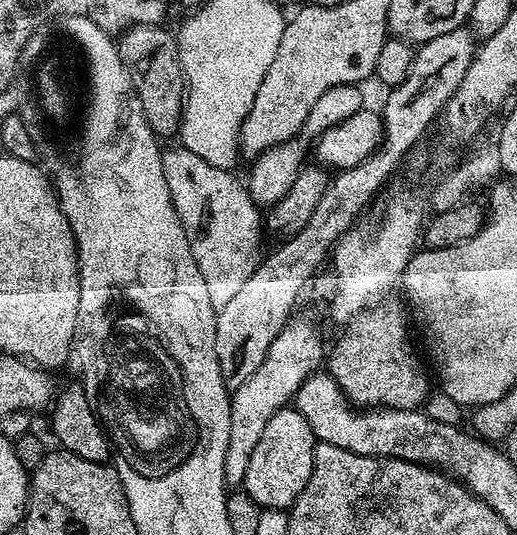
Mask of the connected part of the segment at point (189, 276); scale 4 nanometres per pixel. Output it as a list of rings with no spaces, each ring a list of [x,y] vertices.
[[[64,16],[61,17],[60,27],[69,32],[74,32],[82,44],[86,44],[86,52],[90,52],[90,64],[94,64],[94,116],[90,116],[90,132],[86,135],[88,141],[88,154],[84,158],[84,170],[80,176],[65,180],[56,185],[56,195],[62,206],[62,213],[68,218],[70,228],[74,232],[74,243],[78,245],[78,277],[80,278],[80,310],[76,314],[76,330],[74,331],[74,341],[70,344],[70,351],[73,359],[78,359],[78,364],[82,370],[89,370],[96,366],[96,357],[100,355],[100,350],[108,347],[108,332],[106,313],[114,300],[114,292],[122,292],[122,296],[131,304],[134,312],[143,312],[148,314],[151,325],[162,331],[161,339],[164,341],[168,354],[176,358],[180,370],[186,371],[186,393],[190,400],[190,408],[194,408],[194,416],[198,416],[198,424],[202,428],[227,428],[232,426],[232,414],[230,413],[231,389],[226,387],[224,374],[220,374],[220,362],[216,358],[216,318],[218,317],[216,309],[212,306],[212,301],[208,298],[207,285],[204,277],[200,274],[200,267],[197,266],[193,257],[192,249],[188,244],[188,238],[185,237],[184,226],[181,225],[180,218],[174,209],[172,196],[169,193],[168,183],[165,181],[164,168],[162,166],[163,149],[158,148],[160,144],[159,137],[154,135],[154,131],[148,126],[144,118],[144,110],[140,106],[137,96],[134,95],[130,87],[130,74],[127,65],[122,64],[123,53],[119,45],[112,41],[111,33],[105,32],[96,22],[92,22],[87,16]]]

